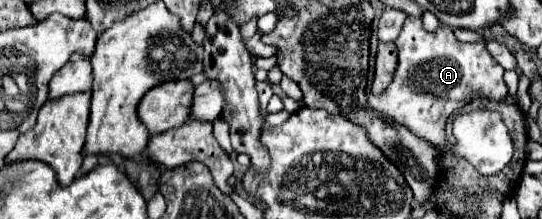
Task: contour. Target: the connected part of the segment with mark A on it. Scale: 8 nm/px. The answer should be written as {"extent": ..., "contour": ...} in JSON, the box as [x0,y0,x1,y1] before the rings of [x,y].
{"extent":[368,16,508,154],"contour":[[[408,16],[396,40],[396,48],[400,62],[392,86],[388,86],[382,96],[368,94],[368,102],[374,110],[408,126],[438,150],[450,150],[454,154],[452,146],[446,144],[444,124],[456,110],[464,108],[474,94],[494,102],[508,96],[508,86],[502,78],[504,68],[486,50],[484,40],[472,44],[458,42],[450,26],[442,26],[438,32],[430,34],[422,28],[420,18]]]}

